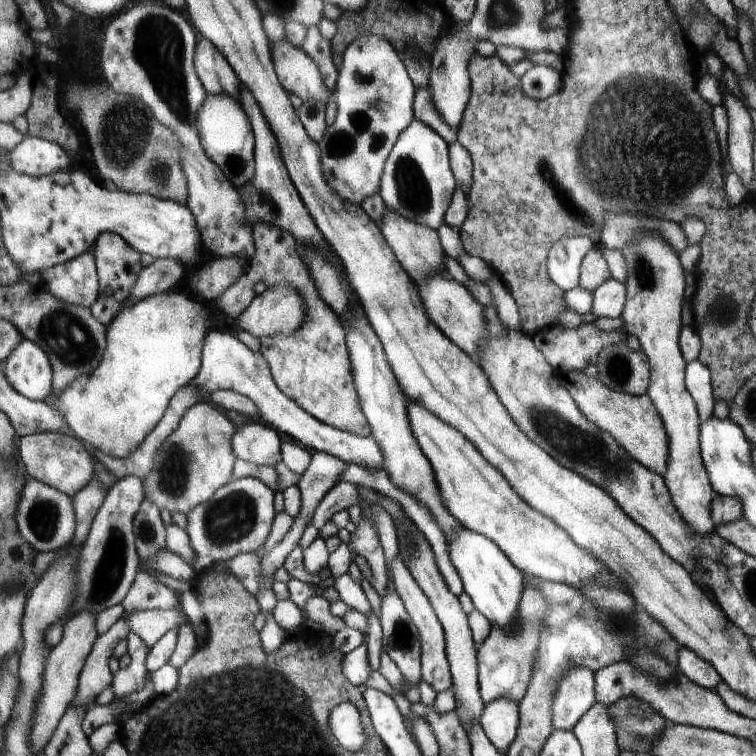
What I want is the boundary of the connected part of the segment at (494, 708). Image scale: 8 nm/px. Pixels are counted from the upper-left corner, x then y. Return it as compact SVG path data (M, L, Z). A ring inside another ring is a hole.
M500 697L486 703L481 710L479 723L498 752L507 750L517 737L521 716L519 706L517 700Z

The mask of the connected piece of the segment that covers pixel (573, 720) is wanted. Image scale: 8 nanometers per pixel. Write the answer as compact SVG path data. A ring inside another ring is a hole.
M573 667L555 691L551 708L554 729L572 731L596 701L594 672Z

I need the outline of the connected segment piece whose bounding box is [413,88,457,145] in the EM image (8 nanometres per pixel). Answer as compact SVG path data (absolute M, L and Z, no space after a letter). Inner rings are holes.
M418 89L416 100L413 102L413 120L425 123L432 130L437 131L439 135L450 145L457 141L457 132L448 126L448 123L442 118L432 102L430 91Z

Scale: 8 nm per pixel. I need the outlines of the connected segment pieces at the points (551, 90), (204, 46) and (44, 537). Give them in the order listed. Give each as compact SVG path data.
M540 64L533 65L520 79L526 95L533 99L548 99L560 90L562 74L552 67L544 67Z
M199 38L196 54L197 73L208 94L226 93L239 98L240 79L225 55L207 38Z
M30 477L19 502L16 522L21 533L33 544L38 553L60 551L70 546L77 530L73 497Z

